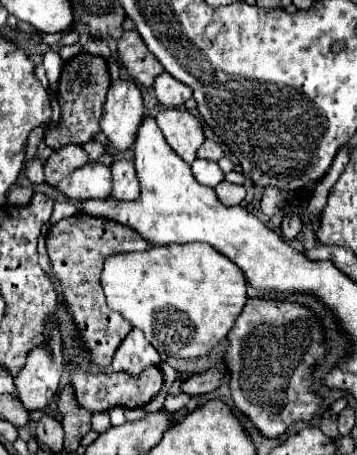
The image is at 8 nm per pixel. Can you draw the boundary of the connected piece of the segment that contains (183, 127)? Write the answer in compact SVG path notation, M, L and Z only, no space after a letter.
M184 107L162 109L156 115L158 127L164 133L166 143L186 161L192 163L196 159L198 147L204 143L204 131L200 121L186 111Z

